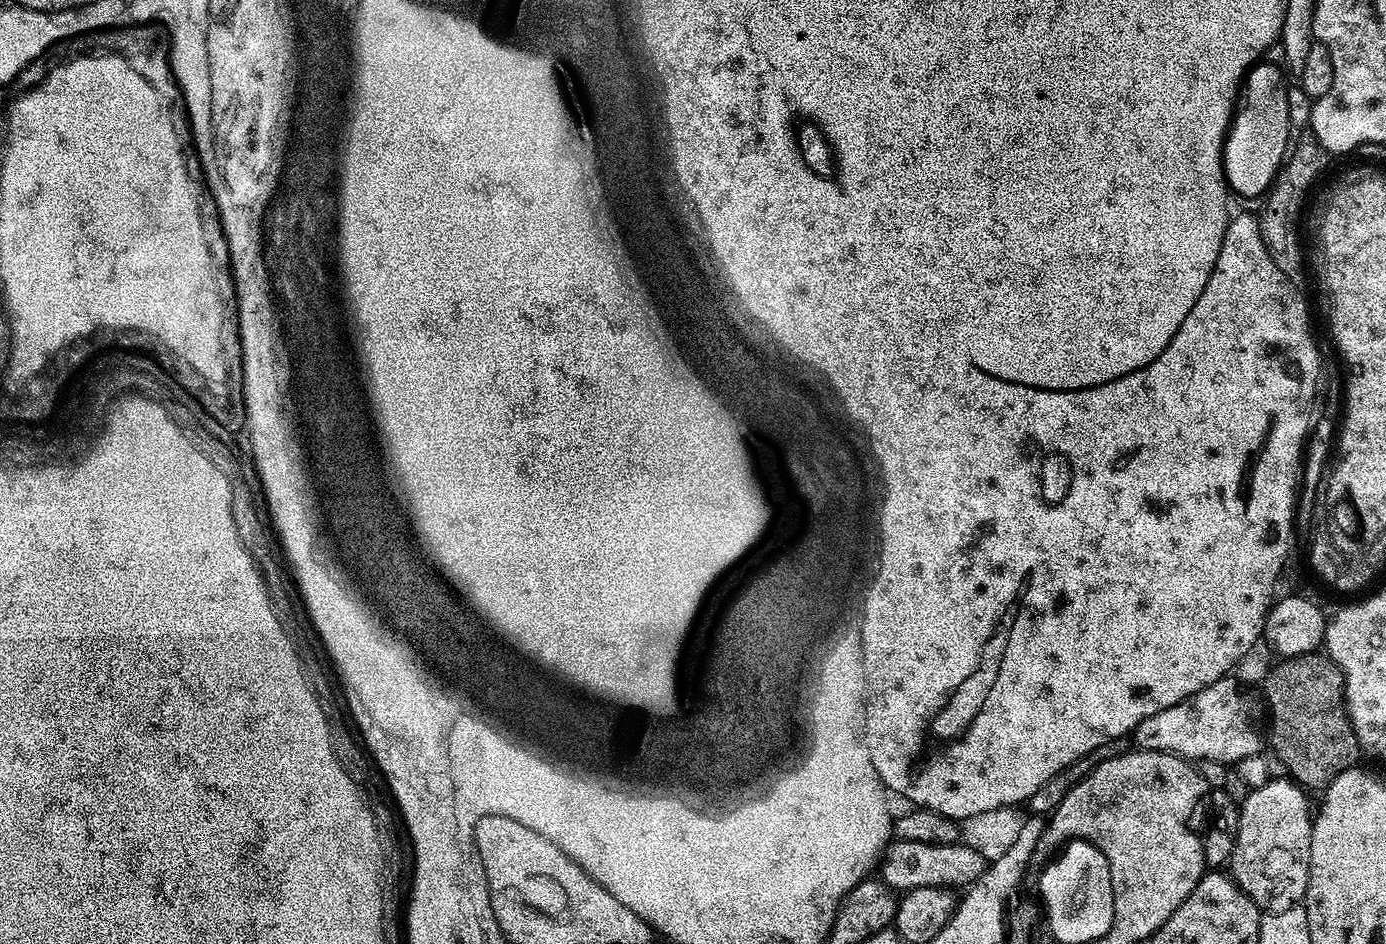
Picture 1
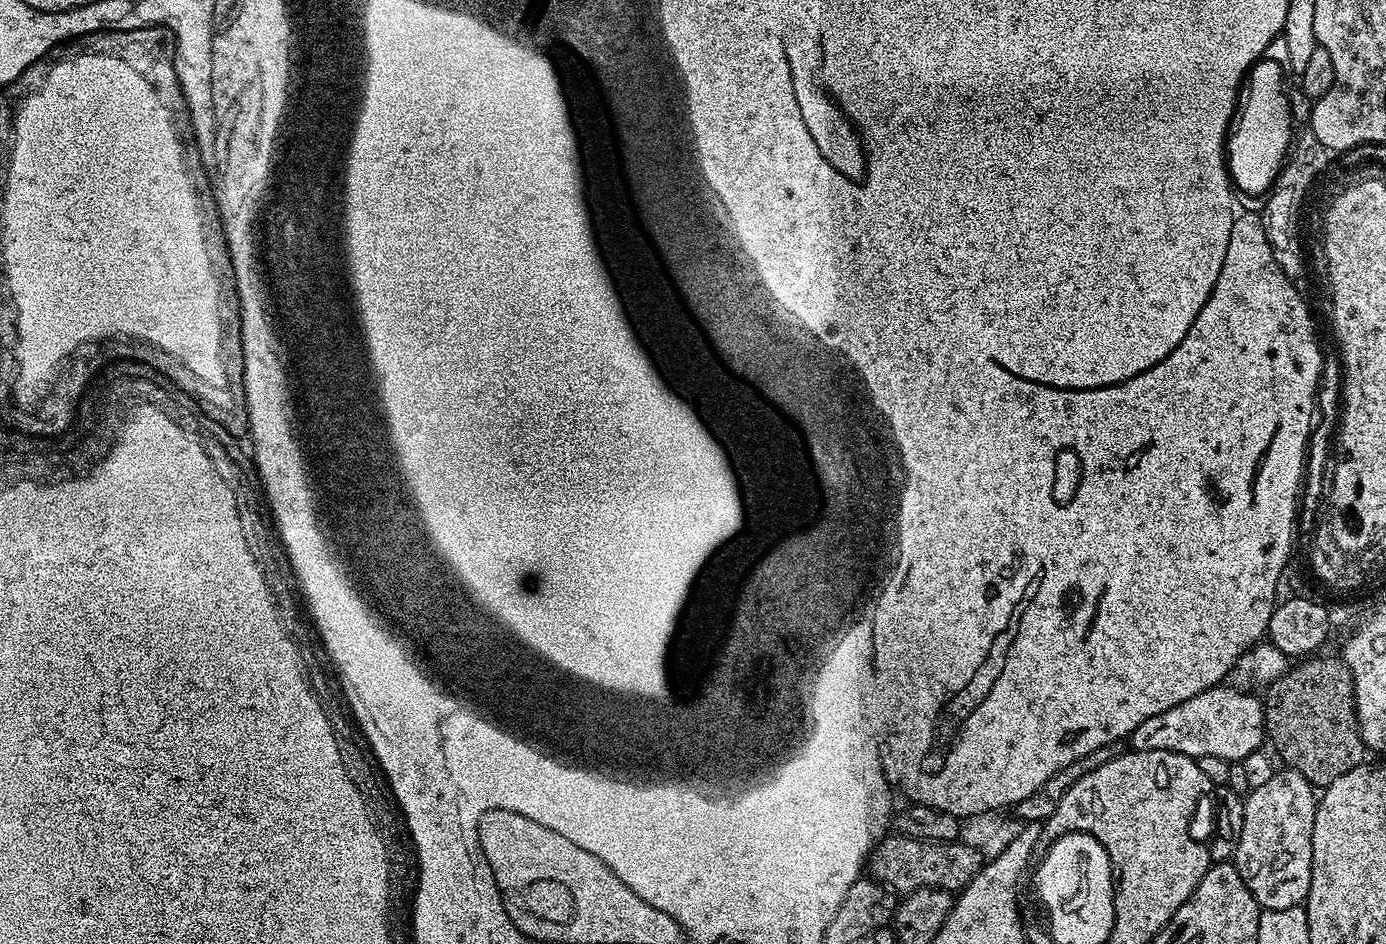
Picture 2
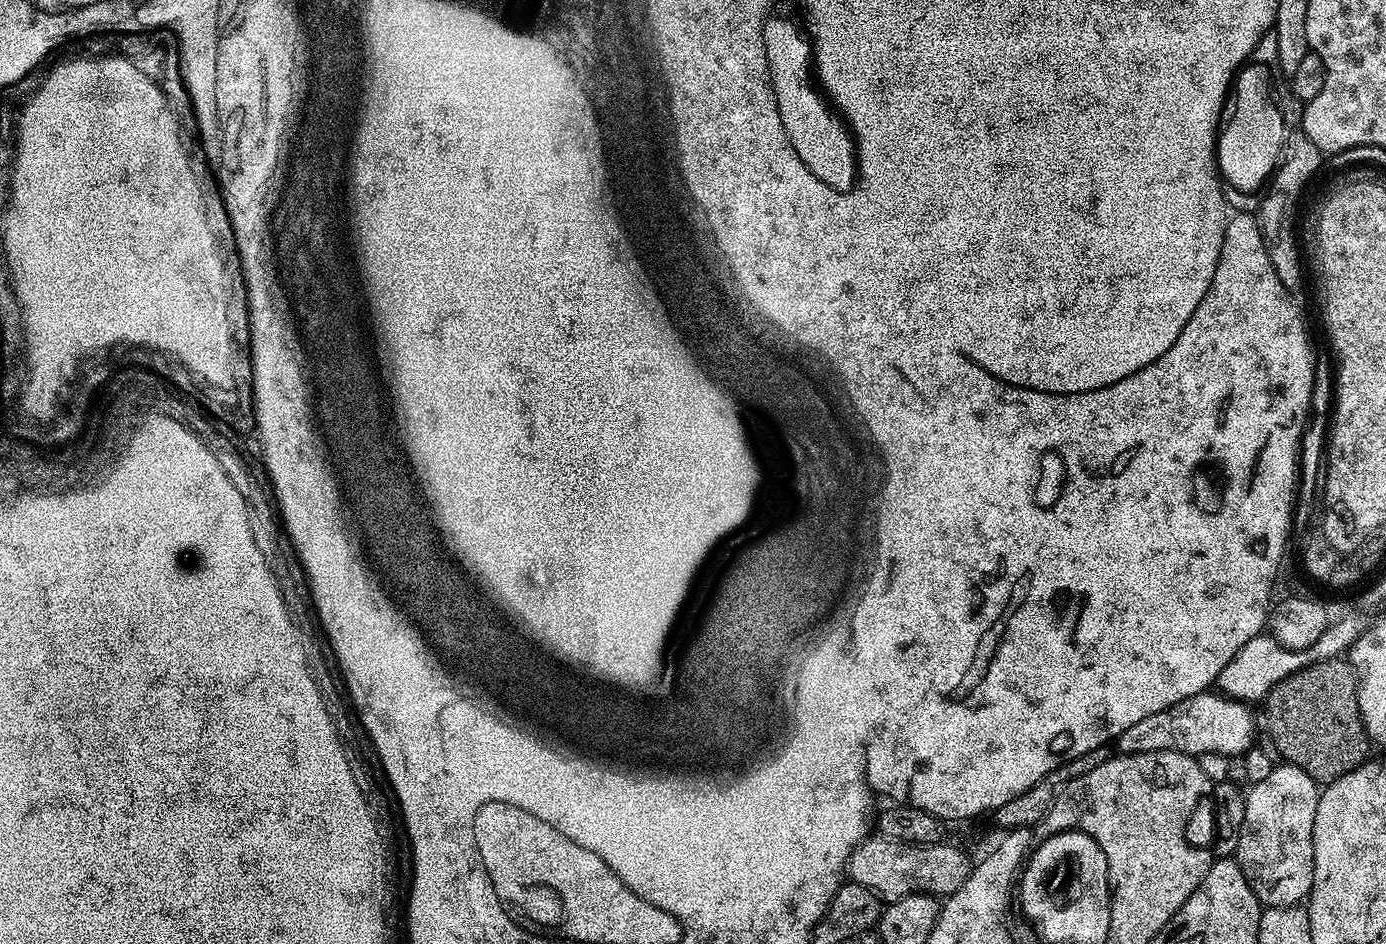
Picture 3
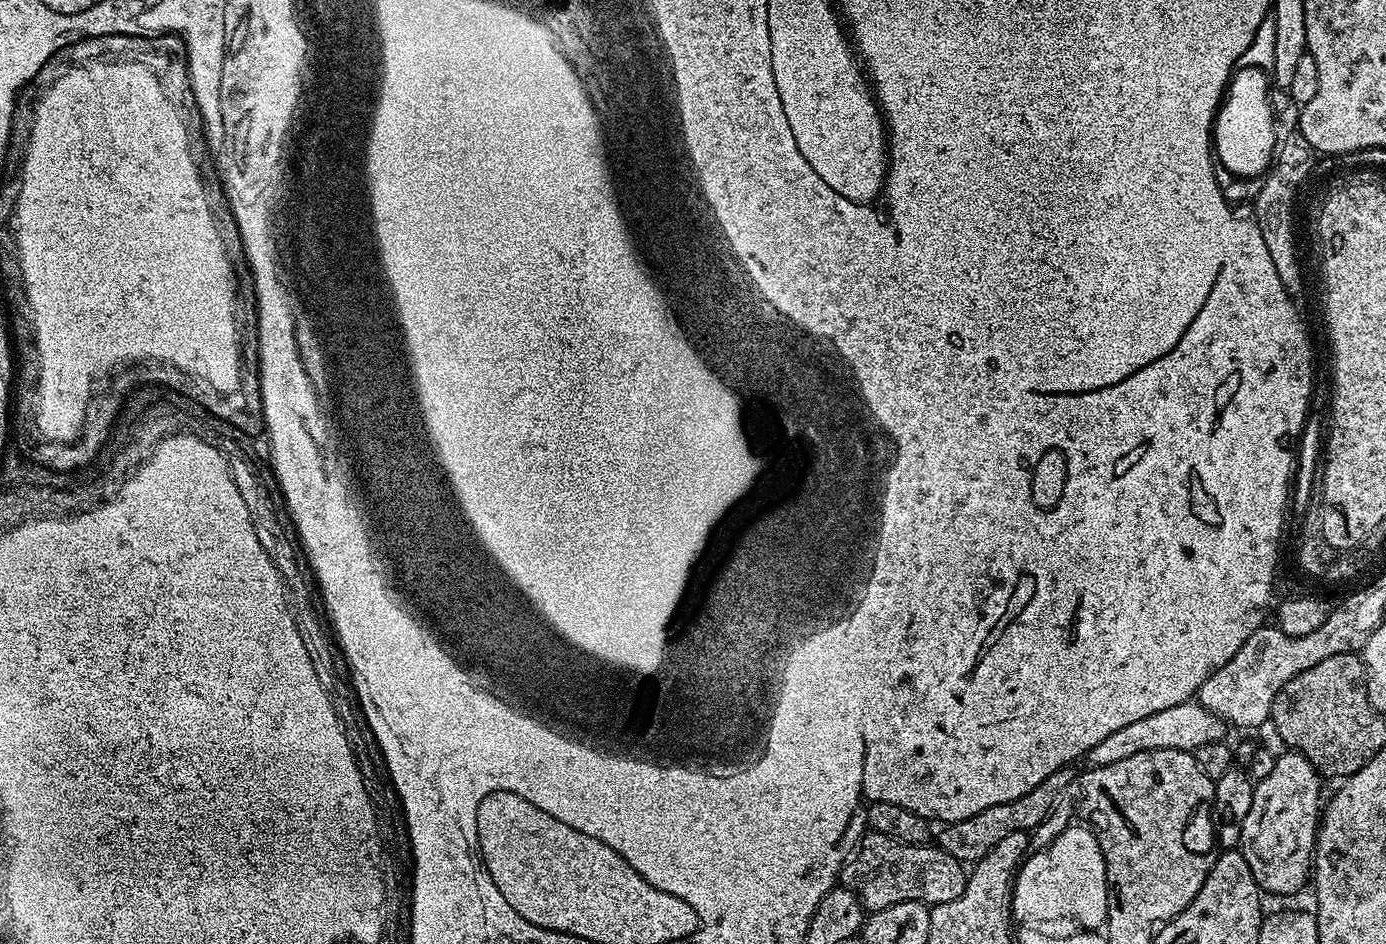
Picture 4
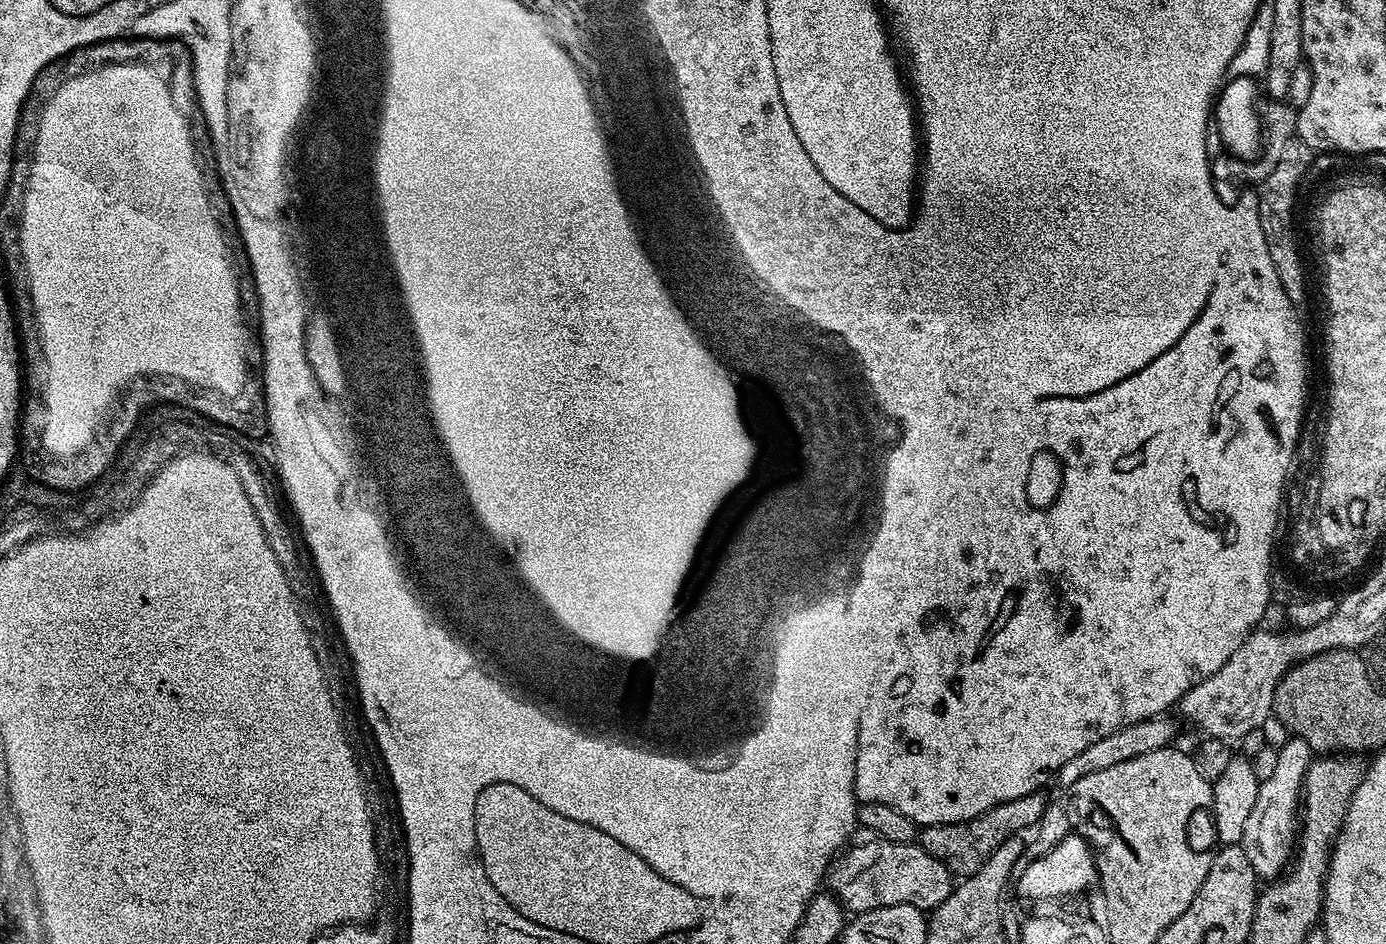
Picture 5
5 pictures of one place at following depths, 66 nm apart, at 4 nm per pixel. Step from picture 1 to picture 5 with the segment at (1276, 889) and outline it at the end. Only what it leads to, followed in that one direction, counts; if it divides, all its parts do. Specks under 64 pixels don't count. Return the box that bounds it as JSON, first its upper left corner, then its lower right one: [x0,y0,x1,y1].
[1241,737,1313,880]

